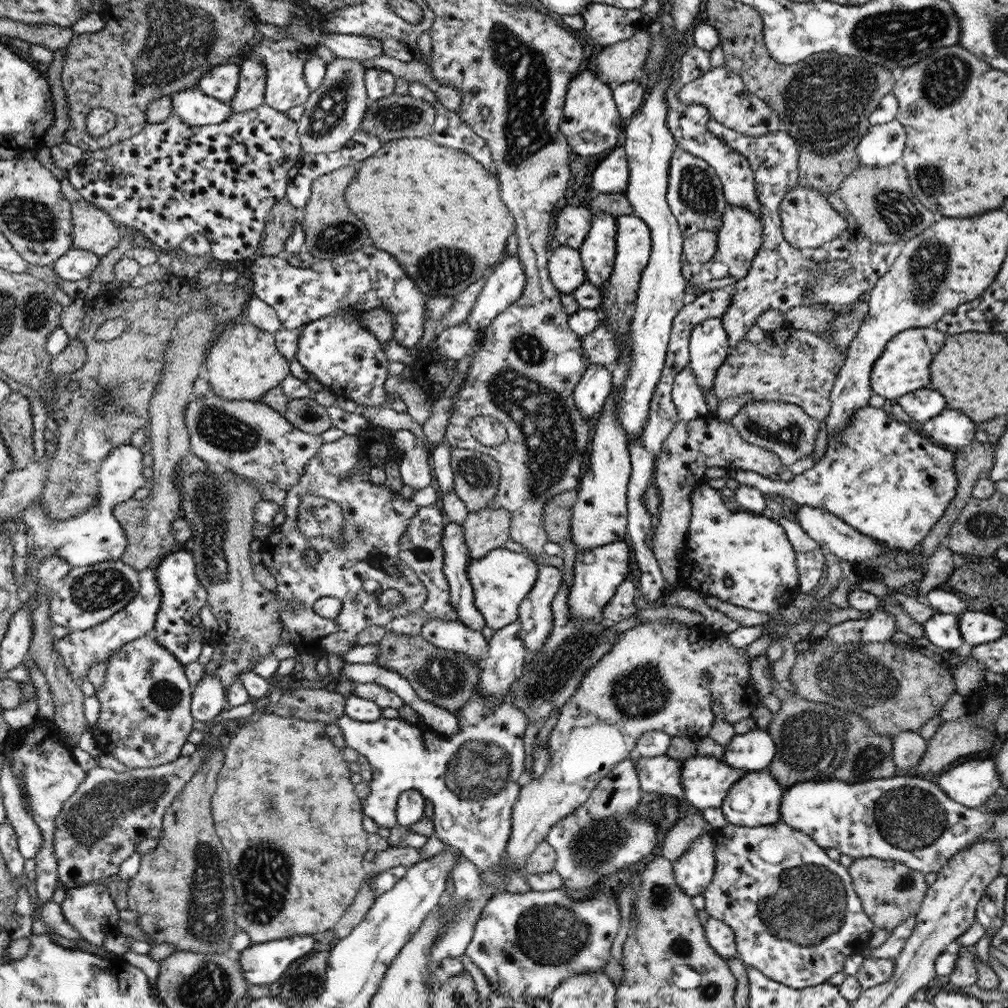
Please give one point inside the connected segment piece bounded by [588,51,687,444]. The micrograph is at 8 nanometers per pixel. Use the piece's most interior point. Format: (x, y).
(640, 169)

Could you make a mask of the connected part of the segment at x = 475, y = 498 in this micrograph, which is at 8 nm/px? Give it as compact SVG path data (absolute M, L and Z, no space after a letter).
M453 448L451 452L451 470L453 472L453 489L465 502L469 512L486 509L496 496L501 477L499 464L488 452L478 452L474 449Z

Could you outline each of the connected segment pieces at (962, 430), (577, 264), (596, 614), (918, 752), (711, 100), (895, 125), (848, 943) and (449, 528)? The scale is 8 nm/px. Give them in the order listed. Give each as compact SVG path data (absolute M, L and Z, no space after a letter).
M944 410L917 428L936 444L955 449L967 446L975 440L976 423L956 410Z
M563 245L552 252L547 270L553 286L560 293L574 293L587 282L579 250Z
M626 540L612 542L581 550L576 555L572 586L566 595L571 616L579 622L605 622L603 608L617 593L617 588L626 580L630 564L630 550Z
M918 731L900 732L892 738L892 760L899 770L910 771L926 754L928 740Z
M726 64L718 68L711 67L705 75L685 84L679 90L679 101L684 104L706 107L711 120L719 122L741 135L761 137L781 128L781 122L776 112L768 106L767 102L752 94L741 76L729 70Z
M897 120L871 125L857 144L857 155L863 166L887 167L901 163L907 132Z
M782 821L761 827L745 827L729 824L724 828L712 830L712 835L716 849L716 870L714 870L708 888L702 894L705 898L704 911L709 913L710 917L721 920L732 928L735 934L738 957L746 965L756 968L756 970L759 970L762 974L765 974L768 978L780 984L785 984L790 988L803 989L829 982L831 976L837 976L839 973L843 973L843 964L848 956L857 953L860 954L869 944L869 940L876 926L863 909L861 898L856 894L848 870L838 861L830 860L826 854L826 849L816 844L811 836L788 826Z
M446 524L441 538L444 553L443 571L446 575L450 604L458 613L459 622L473 631L481 631L486 626L485 618L476 610L473 588L467 577L469 550L461 524Z

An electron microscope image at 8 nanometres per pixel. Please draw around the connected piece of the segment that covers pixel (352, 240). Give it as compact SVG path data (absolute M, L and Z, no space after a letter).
M344 166L328 174L319 176L311 186L311 195L304 206L304 219L301 221L305 235L305 250L319 259L334 259L357 252L364 244L372 244L368 230L362 220L358 220L344 202L344 190L354 178L356 168Z

